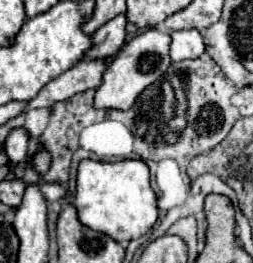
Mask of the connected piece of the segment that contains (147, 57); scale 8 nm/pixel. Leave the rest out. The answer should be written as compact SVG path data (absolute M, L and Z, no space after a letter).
M149 28L143 34L125 42L119 54L107 66L103 84L95 92L95 108L117 108L117 110L131 108L137 96L167 72L171 64L169 44L171 44L171 32L161 32L157 28Z

